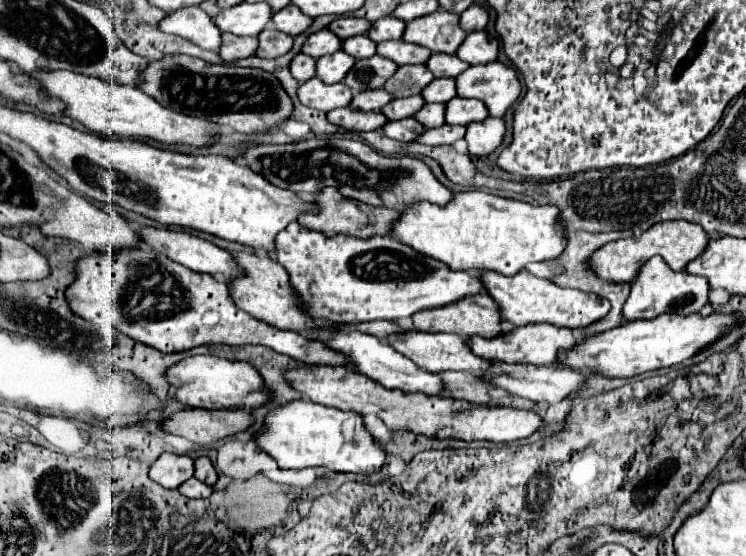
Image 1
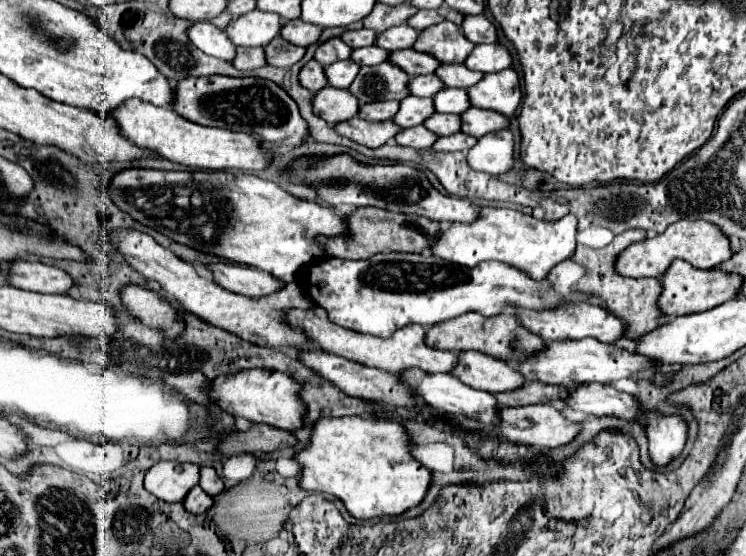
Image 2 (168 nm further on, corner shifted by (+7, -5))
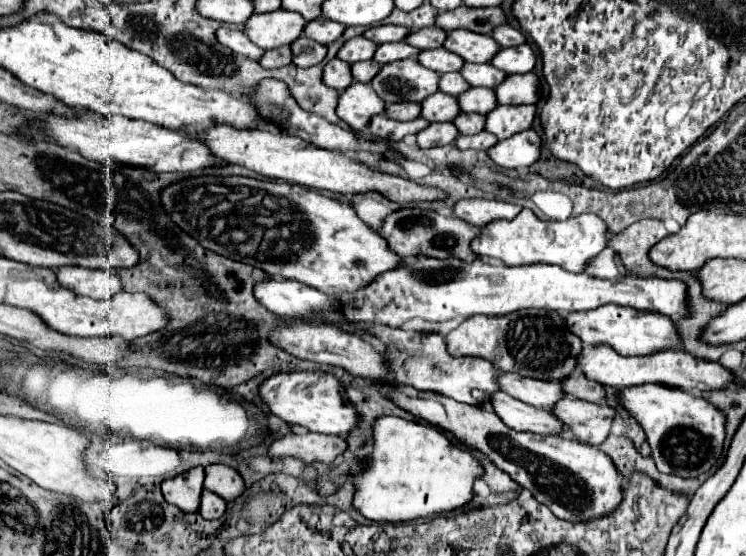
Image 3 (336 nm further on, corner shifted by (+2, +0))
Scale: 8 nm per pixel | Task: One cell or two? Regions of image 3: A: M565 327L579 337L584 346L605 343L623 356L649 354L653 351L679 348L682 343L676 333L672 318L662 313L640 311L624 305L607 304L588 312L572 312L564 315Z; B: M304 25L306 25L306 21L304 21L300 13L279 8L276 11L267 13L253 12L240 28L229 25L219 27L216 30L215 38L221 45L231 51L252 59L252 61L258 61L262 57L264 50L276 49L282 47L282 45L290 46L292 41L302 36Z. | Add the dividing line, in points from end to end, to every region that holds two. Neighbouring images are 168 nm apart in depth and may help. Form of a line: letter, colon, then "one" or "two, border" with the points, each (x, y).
A: one
B: two, border (241, 28), (248, 38), (264, 49)

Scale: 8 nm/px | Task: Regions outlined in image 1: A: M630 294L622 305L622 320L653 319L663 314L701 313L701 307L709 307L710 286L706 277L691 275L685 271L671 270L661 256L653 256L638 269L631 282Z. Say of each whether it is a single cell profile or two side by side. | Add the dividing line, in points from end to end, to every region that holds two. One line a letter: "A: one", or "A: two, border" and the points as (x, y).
A: one

